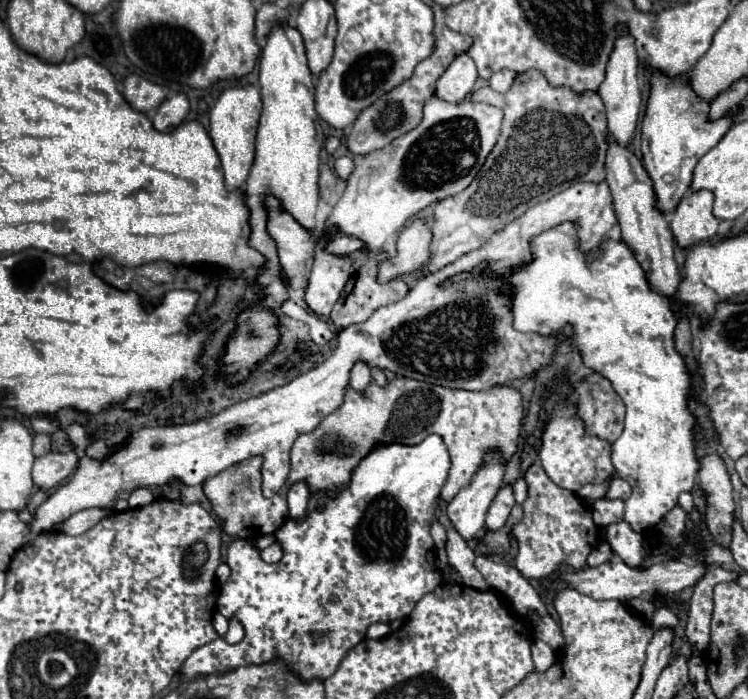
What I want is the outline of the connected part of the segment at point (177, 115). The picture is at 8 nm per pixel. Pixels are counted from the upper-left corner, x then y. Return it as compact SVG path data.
M176 94L176 96L172 96L172 98L166 98L166 100L158 106L156 114L152 116L154 128L160 130L160 132L170 132L170 130L174 130L176 126L182 124L182 120L186 118L188 110L190 110L190 102L188 102L186 94Z

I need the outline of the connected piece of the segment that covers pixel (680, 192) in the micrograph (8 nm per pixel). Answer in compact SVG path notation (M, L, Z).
M654 70L650 78L650 98L648 108L642 120L642 160L644 168L648 170L654 192L656 192L656 206L664 214L672 212L674 206L682 200L692 184L692 172L696 162L716 146L722 136L732 126L732 112L726 112L722 118L712 120L708 116L710 102L702 100L690 88L686 76L670 78L658 70Z

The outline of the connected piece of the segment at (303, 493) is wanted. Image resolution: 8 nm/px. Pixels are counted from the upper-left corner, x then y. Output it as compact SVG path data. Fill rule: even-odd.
M298 482L290 488L288 510L290 510L290 518L294 518L294 522L302 522L302 518L306 518L308 498L310 498L310 492L308 492L308 486L304 482Z

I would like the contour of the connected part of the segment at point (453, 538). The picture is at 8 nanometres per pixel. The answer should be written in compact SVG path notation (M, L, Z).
M440 514L438 520L444 524L444 528L448 532L448 542L446 542L448 562L462 576L462 584L470 586L474 590L488 590L486 580L482 578L482 574L474 566L474 558L476 556L474 556L472 548L458 536L458 532L452 528L452 524L450 524L450 520L448 520L446 514Z

